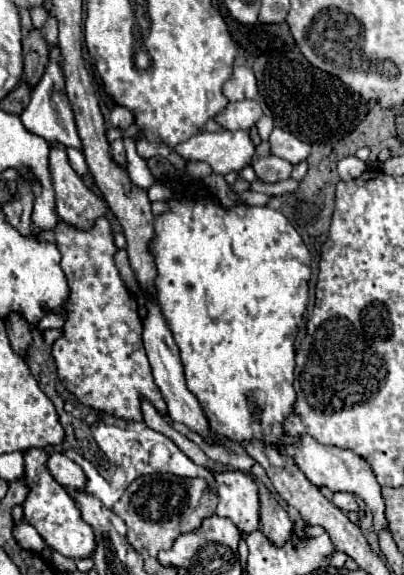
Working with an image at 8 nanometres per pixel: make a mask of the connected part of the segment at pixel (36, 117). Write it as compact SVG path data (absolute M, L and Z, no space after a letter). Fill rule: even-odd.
M59 49L51 51L49 67L47 67L43 79L39 81L39 85L33 89L31 101L25 107L25 111L19 115L19 119L21 119L23 127L27 127L27 131L43 137L45 141L59 141L65 147L83 149L83 143L81 143L79 135L77 135L77 129L75 129L73 111L71 111L71 107L67 103L67 97L65 97L65 91L63 91L63 73L61 73L61 55L59 55Z

